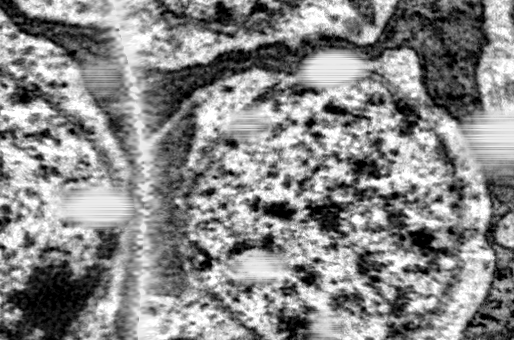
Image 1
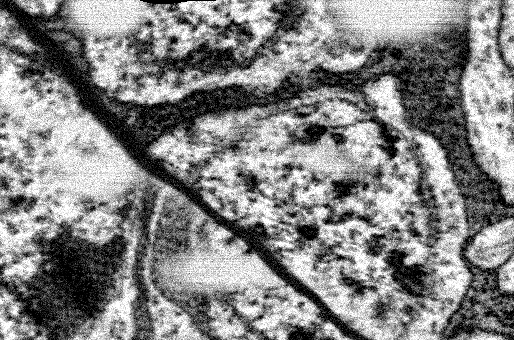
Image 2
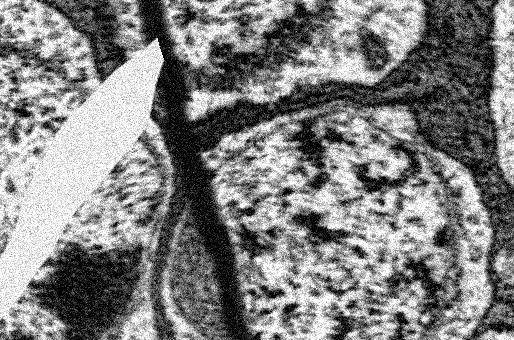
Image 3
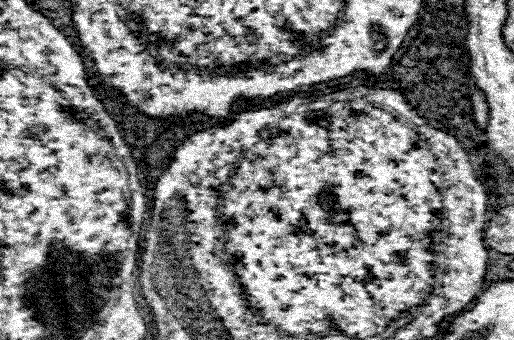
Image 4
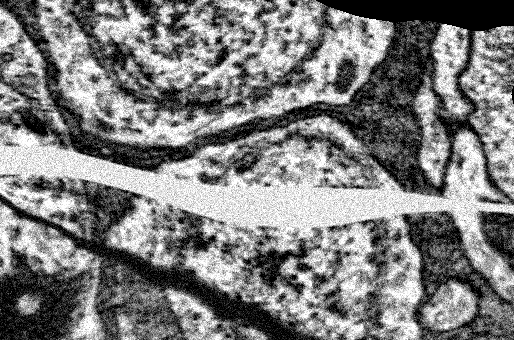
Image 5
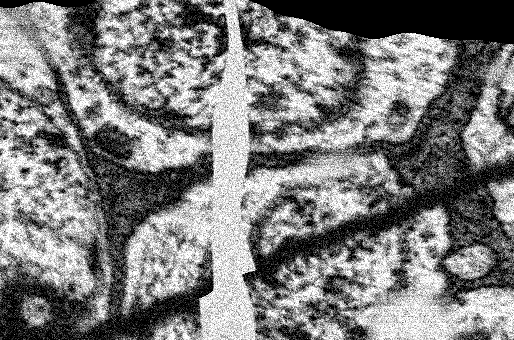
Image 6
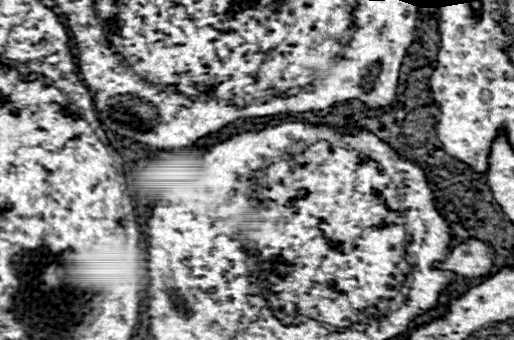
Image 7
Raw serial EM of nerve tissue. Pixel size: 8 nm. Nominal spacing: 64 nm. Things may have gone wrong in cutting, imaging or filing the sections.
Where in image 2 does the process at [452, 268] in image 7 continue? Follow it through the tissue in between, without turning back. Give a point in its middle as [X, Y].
[494, 245]

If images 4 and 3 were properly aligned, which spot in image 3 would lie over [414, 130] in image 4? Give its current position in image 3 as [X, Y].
[413, 158]

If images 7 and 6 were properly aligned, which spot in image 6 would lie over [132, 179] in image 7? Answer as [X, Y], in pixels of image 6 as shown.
[109, 207]

